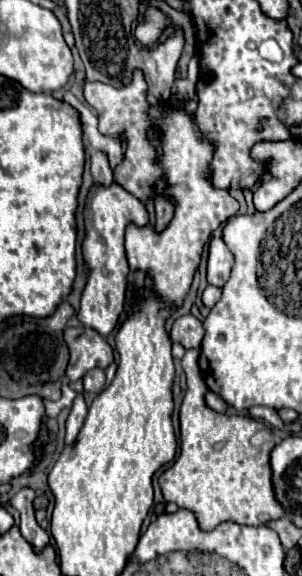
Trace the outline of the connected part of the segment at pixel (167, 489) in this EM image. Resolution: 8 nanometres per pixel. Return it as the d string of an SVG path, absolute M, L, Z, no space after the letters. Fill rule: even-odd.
M186 350L182 368L188 390L180 408L180 456L158 478L166 502L192 510L202 530L210 532L220 522L234 520L238 524L262 526L284 516L282 504L272 492L270 452L276 446L270 428L240 414L218 414L206 406L206 384L198 368L198 350ZM226 440L226 446L220 442Z

